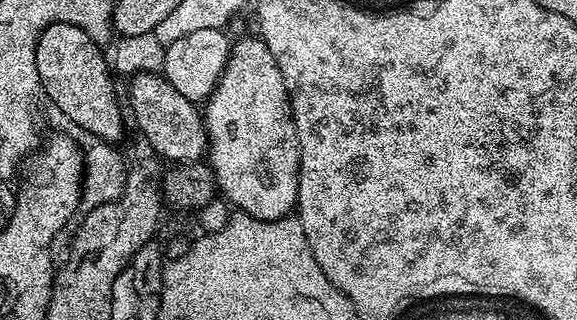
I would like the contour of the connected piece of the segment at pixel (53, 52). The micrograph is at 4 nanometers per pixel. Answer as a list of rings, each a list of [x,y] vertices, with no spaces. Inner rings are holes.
[[[81,23],[53,24],[42,31],[36,42],[36,70],[41,91],[46,91],[47,98],[76,127],[94,136],[90,138],[95,141],[118,142],[122,136],[122,108],[114,89],[115,77],[99,41],[89,36]]]

